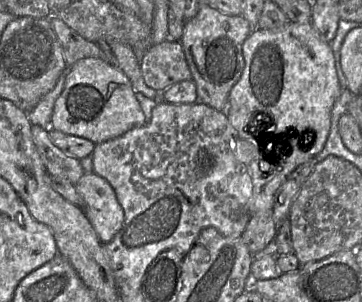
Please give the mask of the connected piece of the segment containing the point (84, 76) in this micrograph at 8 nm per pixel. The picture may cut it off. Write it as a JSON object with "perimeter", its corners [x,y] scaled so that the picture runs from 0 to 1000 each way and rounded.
{"perimeter":[[[235,192],[191,228],[177,295],[149,344],[135,430],[218,450],[262,477],[337,450],[403,411],[365,272],[329,225],[279,192]]]}

